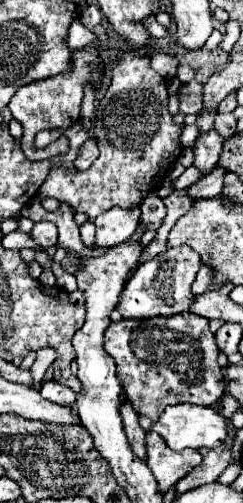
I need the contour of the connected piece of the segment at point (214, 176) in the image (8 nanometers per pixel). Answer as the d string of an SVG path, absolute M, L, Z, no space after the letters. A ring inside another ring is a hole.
M217 164L217 166L209 172L209 176L203 176L199 182L195 182L195 184L189 188L189 194L193 194L193 200L197 200L197 198L211 198L211 196L221 194L225 174L227 174L227 170Z

